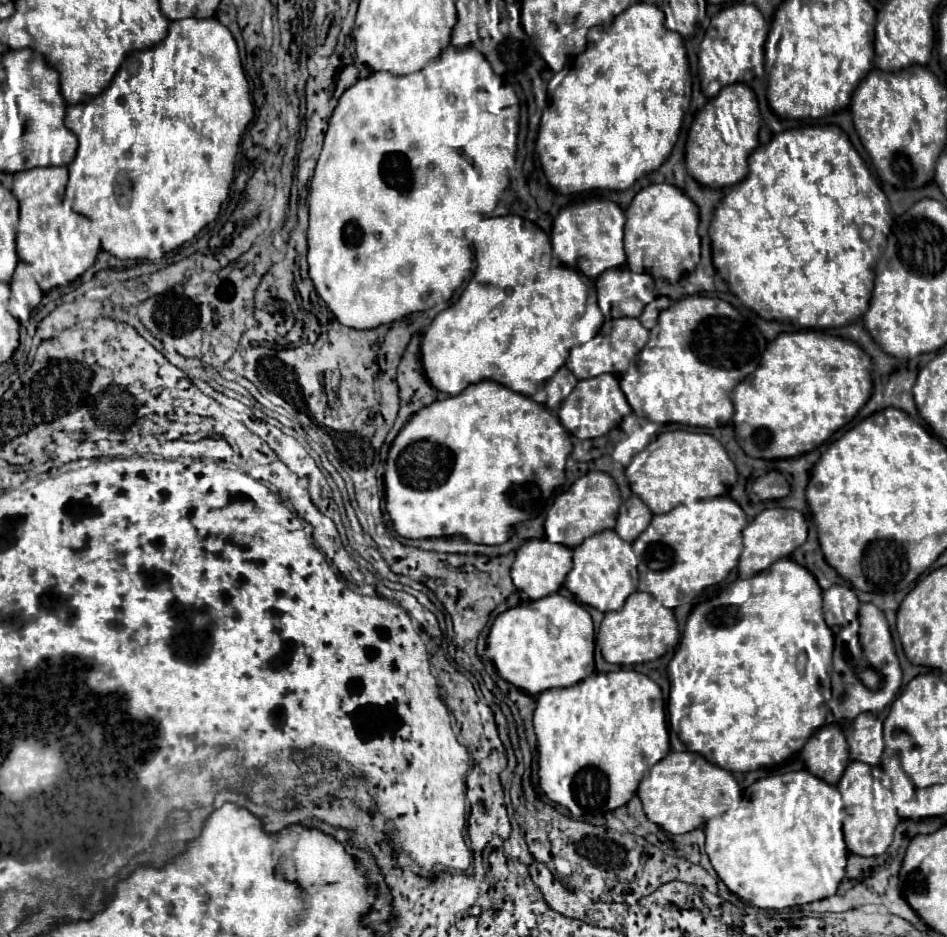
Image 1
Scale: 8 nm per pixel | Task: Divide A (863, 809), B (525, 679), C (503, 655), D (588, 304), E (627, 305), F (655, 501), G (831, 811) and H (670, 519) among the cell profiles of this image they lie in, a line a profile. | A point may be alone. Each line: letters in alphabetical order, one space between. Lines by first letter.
A
B C
D
E
F
G
H

